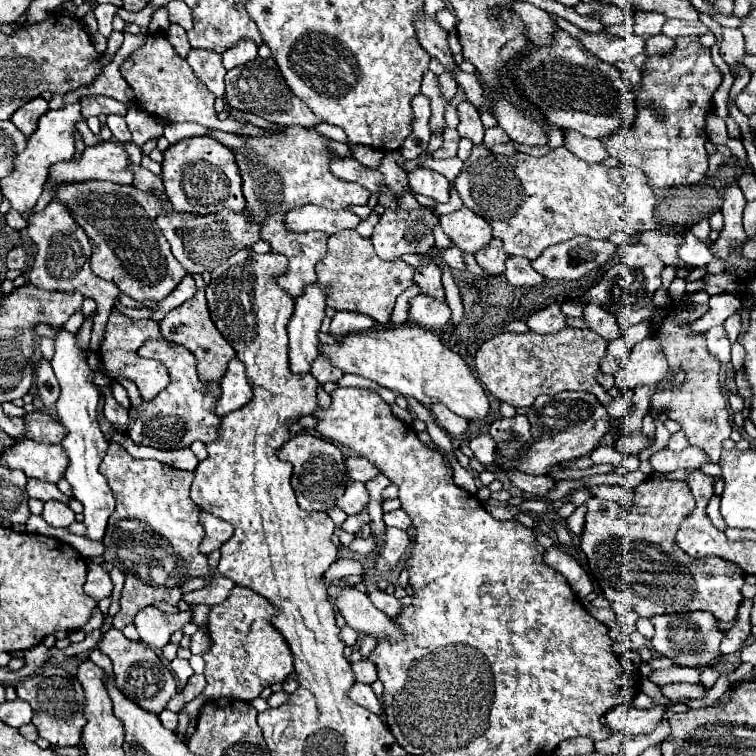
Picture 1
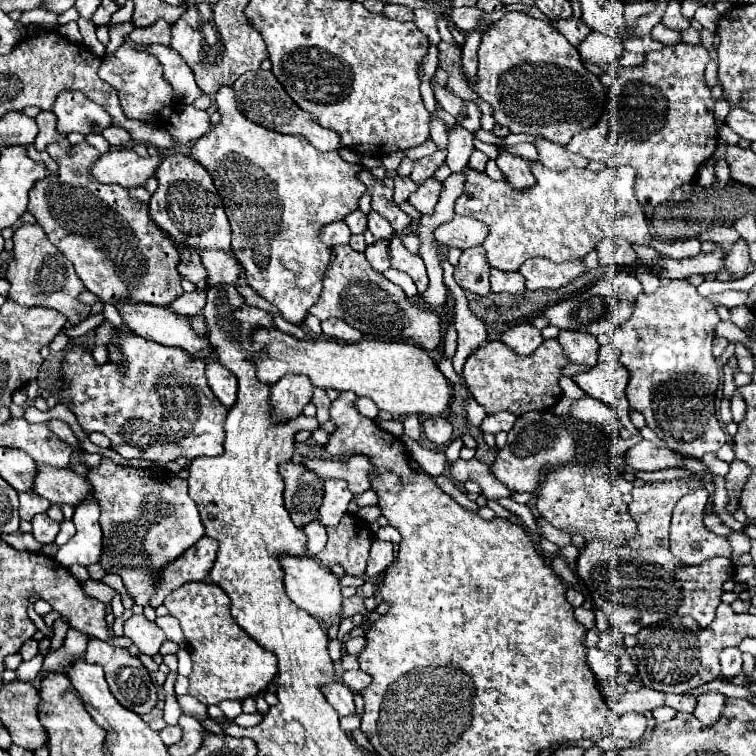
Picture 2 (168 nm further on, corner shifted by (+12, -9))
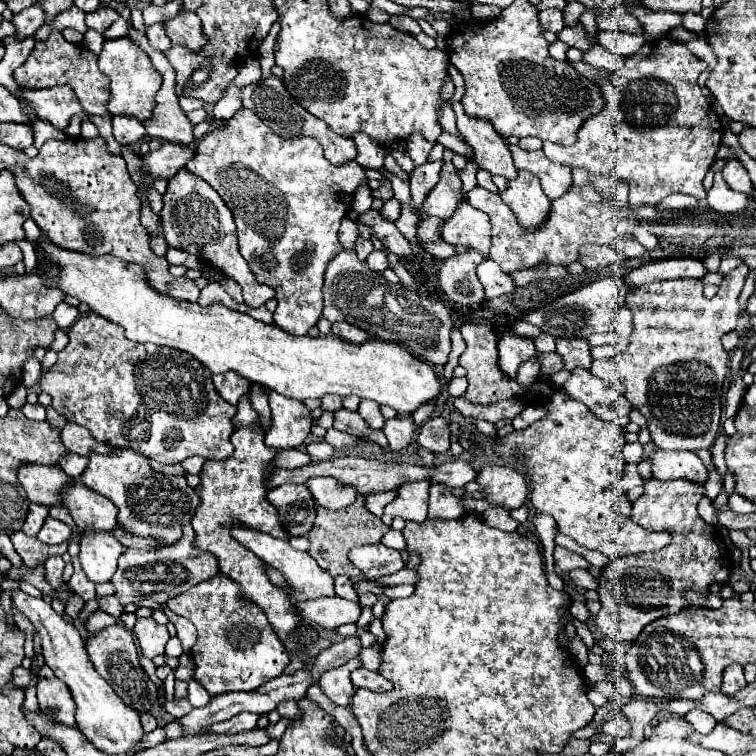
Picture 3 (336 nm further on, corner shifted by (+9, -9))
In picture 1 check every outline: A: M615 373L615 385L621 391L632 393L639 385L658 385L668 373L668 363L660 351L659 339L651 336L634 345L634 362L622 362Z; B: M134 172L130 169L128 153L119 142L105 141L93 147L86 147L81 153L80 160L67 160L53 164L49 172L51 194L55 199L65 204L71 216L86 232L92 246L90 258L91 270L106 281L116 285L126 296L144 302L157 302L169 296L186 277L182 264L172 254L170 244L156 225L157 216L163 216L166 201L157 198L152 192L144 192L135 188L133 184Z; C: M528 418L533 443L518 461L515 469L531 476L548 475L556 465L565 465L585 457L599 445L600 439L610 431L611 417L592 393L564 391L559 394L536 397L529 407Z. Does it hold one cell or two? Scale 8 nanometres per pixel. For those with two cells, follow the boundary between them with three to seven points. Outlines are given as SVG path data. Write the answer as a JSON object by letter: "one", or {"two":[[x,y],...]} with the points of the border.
{"A":"one","B":{"two":[[131,185],[90,178],[61,183],[55,195]]},"C":"one"}

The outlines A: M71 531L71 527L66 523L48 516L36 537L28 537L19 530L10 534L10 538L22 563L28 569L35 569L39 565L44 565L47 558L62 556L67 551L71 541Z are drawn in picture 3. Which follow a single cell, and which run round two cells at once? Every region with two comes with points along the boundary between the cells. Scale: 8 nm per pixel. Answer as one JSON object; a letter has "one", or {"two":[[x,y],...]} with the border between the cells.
{"A":{"two":[[36,535],[41,541],[48,544],[59,543],[70,538]]}}

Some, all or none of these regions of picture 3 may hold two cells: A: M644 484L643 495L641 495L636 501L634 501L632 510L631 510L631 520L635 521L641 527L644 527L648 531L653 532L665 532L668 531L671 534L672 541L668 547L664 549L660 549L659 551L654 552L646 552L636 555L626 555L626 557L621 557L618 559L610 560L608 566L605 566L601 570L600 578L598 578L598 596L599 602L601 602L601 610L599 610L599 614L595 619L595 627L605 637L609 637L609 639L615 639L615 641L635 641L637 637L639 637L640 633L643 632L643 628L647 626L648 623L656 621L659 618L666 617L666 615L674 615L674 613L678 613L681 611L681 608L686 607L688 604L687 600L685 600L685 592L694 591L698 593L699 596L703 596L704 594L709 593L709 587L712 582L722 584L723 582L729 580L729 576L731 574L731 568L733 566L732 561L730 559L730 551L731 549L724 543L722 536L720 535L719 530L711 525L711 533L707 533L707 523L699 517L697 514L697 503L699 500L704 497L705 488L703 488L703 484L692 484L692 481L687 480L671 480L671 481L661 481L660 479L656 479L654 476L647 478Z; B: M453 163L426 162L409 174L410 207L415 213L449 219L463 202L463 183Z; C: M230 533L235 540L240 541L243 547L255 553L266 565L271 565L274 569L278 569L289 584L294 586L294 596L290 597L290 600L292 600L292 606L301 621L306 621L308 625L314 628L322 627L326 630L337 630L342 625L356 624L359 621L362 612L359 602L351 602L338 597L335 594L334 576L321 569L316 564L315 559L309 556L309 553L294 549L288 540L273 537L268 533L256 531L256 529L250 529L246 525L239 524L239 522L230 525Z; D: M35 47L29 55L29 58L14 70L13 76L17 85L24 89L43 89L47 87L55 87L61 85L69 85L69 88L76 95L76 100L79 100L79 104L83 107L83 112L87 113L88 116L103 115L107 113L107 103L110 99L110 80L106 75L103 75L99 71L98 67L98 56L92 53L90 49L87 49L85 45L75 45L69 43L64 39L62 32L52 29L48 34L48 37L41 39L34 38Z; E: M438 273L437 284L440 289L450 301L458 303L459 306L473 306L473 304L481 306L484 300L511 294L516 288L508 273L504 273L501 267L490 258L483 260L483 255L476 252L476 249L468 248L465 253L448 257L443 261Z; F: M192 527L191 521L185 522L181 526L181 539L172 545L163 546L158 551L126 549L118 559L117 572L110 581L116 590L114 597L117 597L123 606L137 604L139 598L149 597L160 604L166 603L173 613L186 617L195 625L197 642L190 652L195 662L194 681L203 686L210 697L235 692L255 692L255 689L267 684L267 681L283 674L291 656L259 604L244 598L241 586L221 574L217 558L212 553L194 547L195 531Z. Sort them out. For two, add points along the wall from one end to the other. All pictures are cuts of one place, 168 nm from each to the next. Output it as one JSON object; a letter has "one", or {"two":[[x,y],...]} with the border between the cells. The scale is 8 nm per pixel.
{"A":"one","B":{"two":[[444,164],[441,167],[438,182],[428,192],[422,202],[421,214]]},"C":{"two":[[335,595],[313,598],[292,602]]},"D":"one","E":{"two":[[484,260],[476,269],[476,277],[482,287],[484,299]]},"F":{"two":[[219,572],[173,596],[166,603]]}}

